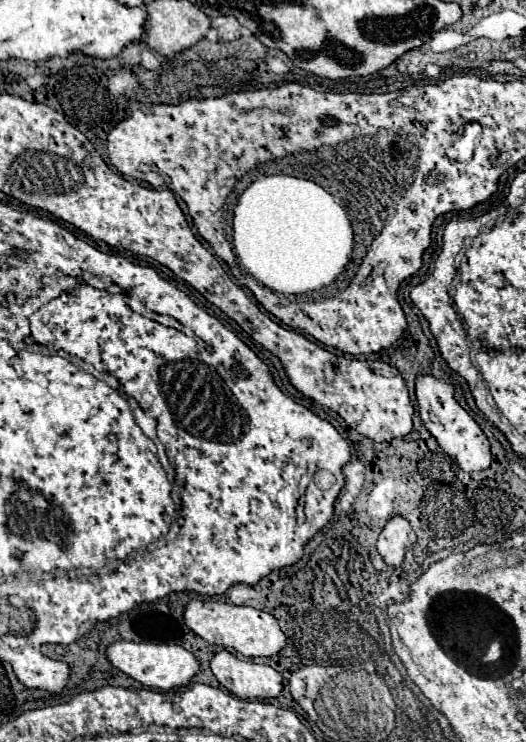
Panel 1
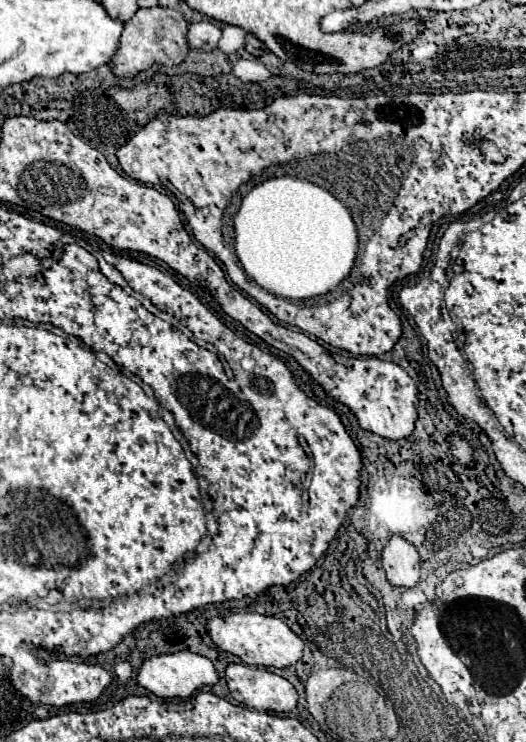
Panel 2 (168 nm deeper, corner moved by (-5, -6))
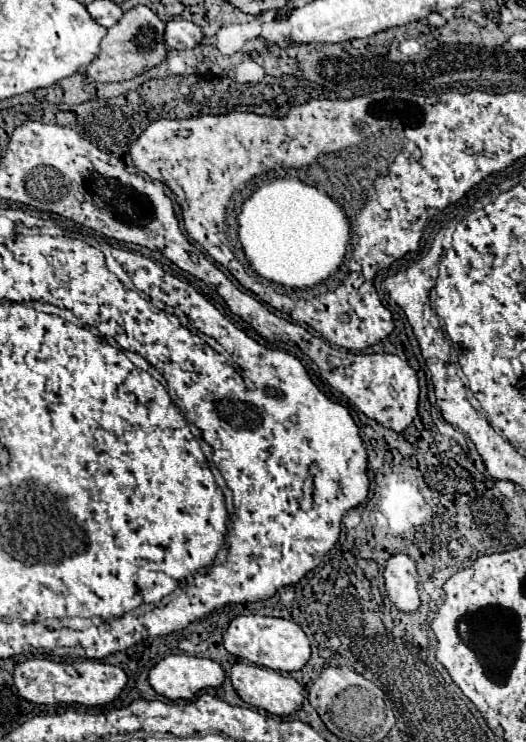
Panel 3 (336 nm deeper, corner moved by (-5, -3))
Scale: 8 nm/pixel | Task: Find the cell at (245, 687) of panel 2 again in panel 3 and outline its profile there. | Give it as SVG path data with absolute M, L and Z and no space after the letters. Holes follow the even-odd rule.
M235 663L231 669L231 683L237 691L237 695L259 709L265 709L271 715L293 715L299 711L303 703L303 687L293 679L293 677L283 677L281 673L249 663Z

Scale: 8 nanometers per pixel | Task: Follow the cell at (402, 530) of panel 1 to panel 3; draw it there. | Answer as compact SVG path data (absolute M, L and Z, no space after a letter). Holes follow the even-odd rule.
M397 553L391 555L385 571L385 587L389 599L403 611L415 611L419 607L419 593L417 593L417 567L415 561L405 555Z

